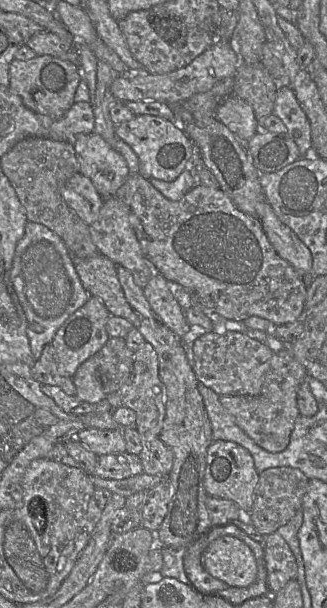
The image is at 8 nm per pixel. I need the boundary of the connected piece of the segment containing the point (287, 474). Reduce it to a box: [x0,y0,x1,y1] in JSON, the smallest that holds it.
[245,466,308,536]

